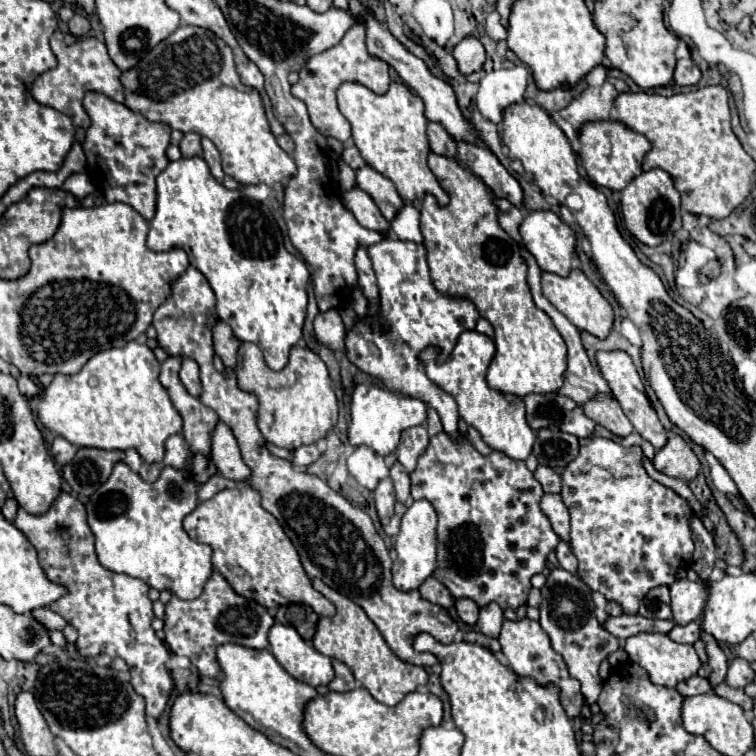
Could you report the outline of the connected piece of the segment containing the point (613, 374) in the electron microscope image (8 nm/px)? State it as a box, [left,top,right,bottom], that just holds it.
[596,350,668,450]

